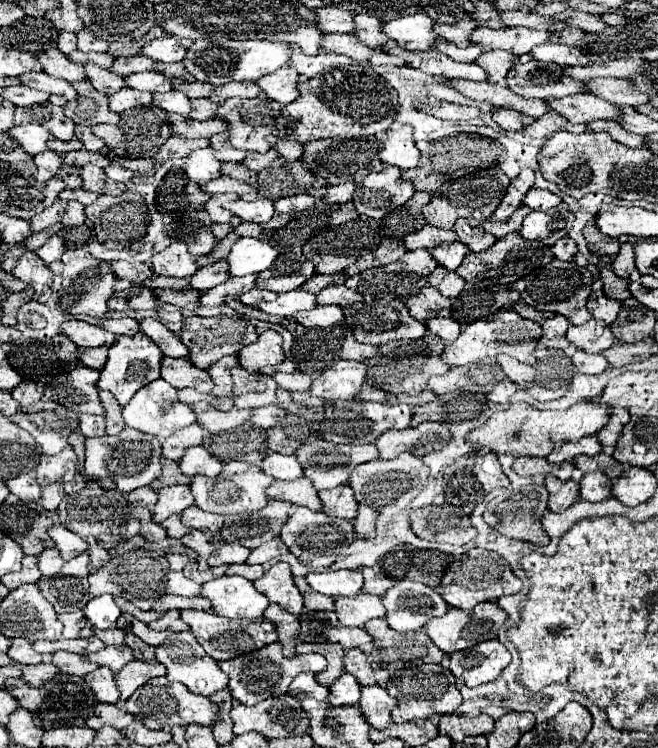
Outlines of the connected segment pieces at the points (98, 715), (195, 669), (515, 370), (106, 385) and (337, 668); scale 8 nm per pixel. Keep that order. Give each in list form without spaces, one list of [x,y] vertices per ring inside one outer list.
[[[95,704],[91,716],[85,720],[85,724],[93,730],[99,730],[101,726],[115,726],[117,730],[127,728],[131,722],[135,722],[135,718],[131,718],[131,714],[117,710],[115,704]]]
[[[191,632],[169,634],[167,640],[157,646],[155,660],[167,668],[167,680],[185,684],[193,694],[211,696],[213,692],[227,686],[227,674],[223,674],[219,670],[219,664],[203,652],[203,648],[199,646],[199,642],[195,642],[195,636]]]
[[[537,348],[535,358],[537,362],[533,366],[505,354],[499,354],[495,362],[511,382],[521,390],[527,390],[537,402],[561,398],[575,374],[571,358],[563,350],[555,348]]]
[[[137,332],[135,336],[119,336],[113,346],[109,348],[107,354],[107,362],[101,370],[101,376],[97,380],[97,386],[101,390],[111,392],[117,402],[121,406],[125,406],[131,396],[135,394],[135,390],[139,390],[139,386],[145,386],[147,382],[153,382],[155,378],[159,378],[159,362],[163,356],[159,356],[159,348],[141,332]]]
[[[323,642],[323,644],[295,644],[295,652],[301,654],[301,652],[319,652],[327,658],[327,668],[323,672],[317,674],[317,682],[323,684],[323,686],[331,686],[331,682],[335,682],[335,678],[339,678],[339,674],[343,674],[343,654],[345,650],[339,646],[339,644],[329,644],[329,642]]]

